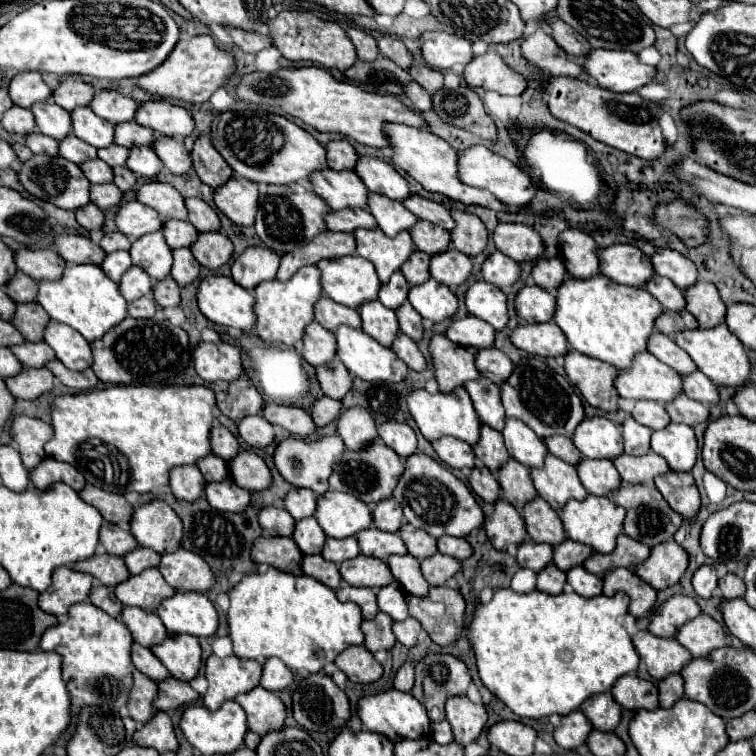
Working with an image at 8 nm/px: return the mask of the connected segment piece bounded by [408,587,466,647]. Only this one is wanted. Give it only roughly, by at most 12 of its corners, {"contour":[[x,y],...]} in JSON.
{"contour":[[432,587],[428,599],[442,601],[446,615],[432,619],[408,595],[410,617],[438,645],[464,631],[466,599],[450,587]]}

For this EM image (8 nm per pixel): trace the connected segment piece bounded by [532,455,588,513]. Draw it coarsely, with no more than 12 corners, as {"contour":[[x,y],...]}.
{"contour":[[546,457],[532,469],[538,495],[560,513],[586,499],[574,465]]}

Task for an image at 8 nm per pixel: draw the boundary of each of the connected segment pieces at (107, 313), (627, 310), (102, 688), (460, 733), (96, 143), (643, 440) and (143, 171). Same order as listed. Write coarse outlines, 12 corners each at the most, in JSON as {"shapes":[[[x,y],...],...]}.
{"shapes":[[[98,265],[40,281],[38,303],[90,343],[128,317]],[[568,277],[554,321],[576,351],[626,371],[660,313],[648,291]],[[90,601],[40,647],[88,707],[128,705],[132,633]],[[468,697],[446,701],[446,719],[454,741],[474,743],[488,713]],[[90,107],[72,113],[74,135],[96,149],[114,143],[114,125]],[[632,417],[622,423],[624,453],[646,455],[652,429]],[[132,147],[126,167],[156,177],[162,169],[152,147]]]}

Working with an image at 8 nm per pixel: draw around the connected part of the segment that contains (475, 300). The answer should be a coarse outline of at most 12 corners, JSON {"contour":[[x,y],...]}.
{"contour":[[492,283],[466,291],[472,315],[508,327],[508,299]]}

